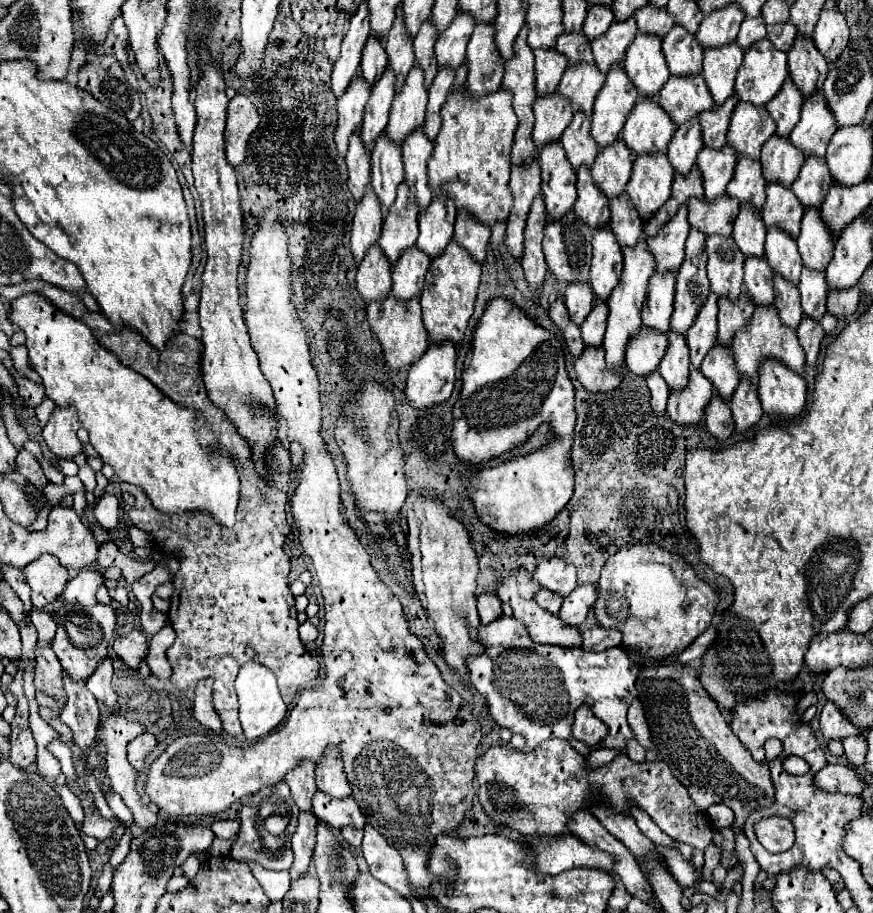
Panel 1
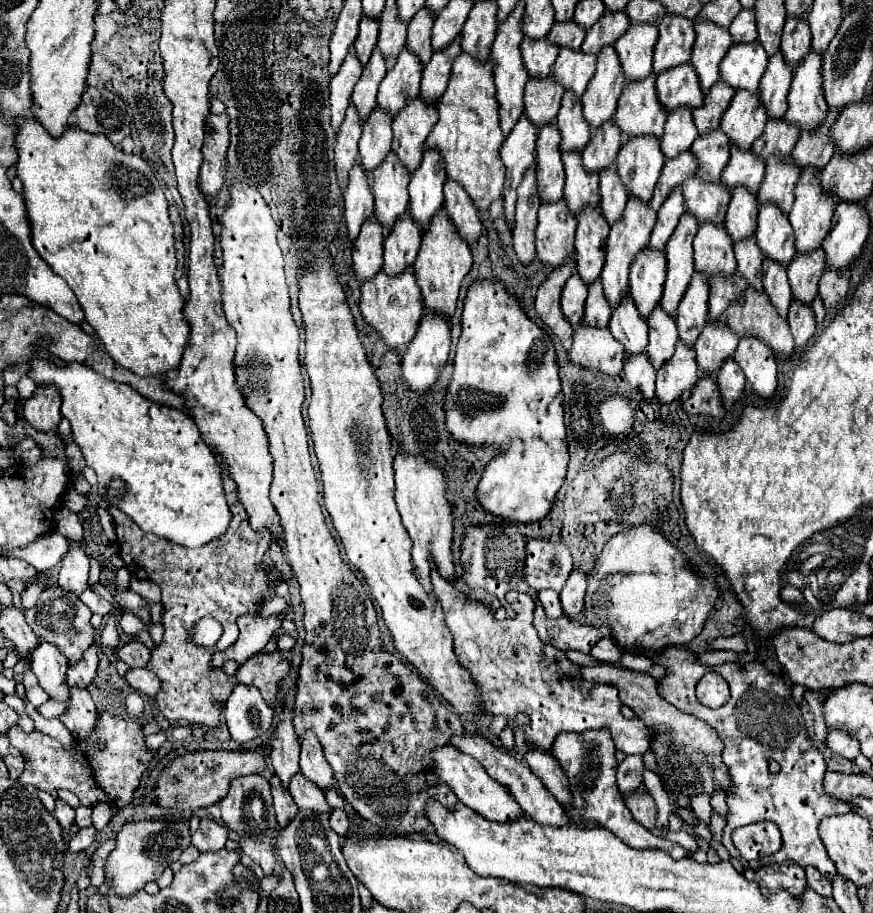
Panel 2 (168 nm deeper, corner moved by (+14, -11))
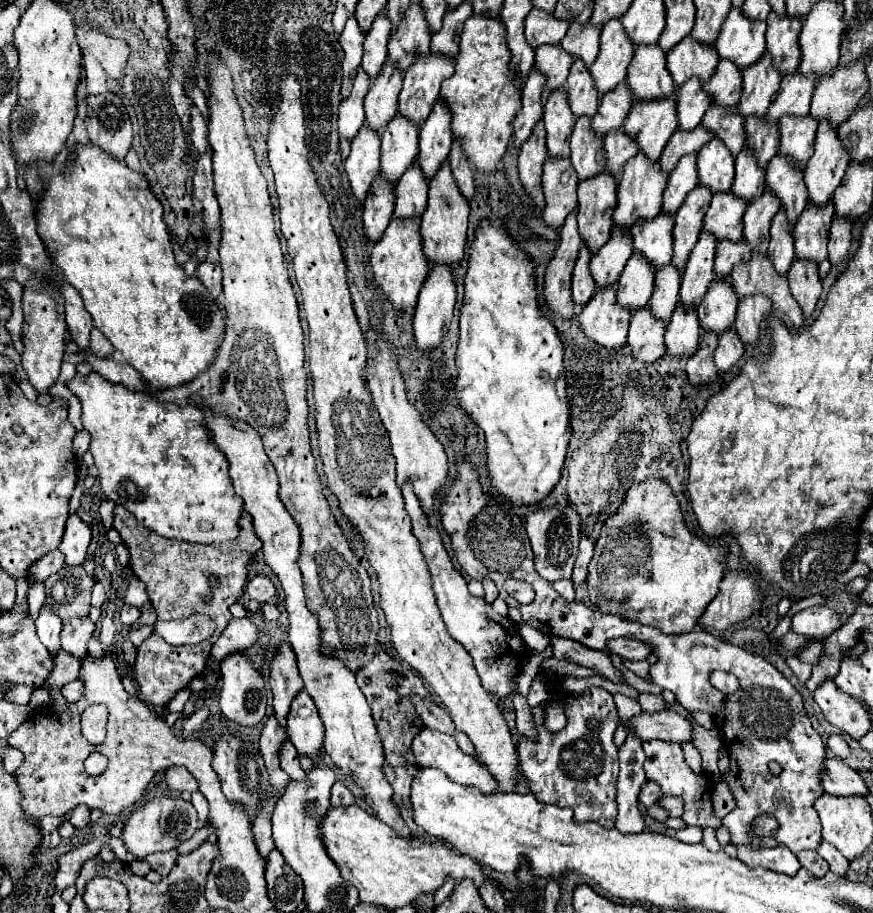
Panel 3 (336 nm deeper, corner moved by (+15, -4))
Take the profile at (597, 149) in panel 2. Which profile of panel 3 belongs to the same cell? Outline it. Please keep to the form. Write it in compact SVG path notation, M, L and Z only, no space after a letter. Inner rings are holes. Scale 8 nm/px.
M625 81L613 87L611 91L603 93L599 111L591 119L593 131L599 135L605 135L609 133L609 129L621 129L631 105L633 105L633 93L629 93L629 87L625 85Z

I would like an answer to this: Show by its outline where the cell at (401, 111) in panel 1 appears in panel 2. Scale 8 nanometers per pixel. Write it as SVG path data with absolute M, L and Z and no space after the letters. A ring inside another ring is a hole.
M402 50L396 66L384 76L378 88L378 108L388 116L396 118L406 104L418 96L422 78L422 64L418 56L408 50Z

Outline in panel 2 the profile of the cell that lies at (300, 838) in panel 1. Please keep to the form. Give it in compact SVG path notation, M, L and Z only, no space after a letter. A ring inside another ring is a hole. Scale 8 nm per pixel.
M276 776L270 778L270 784L272 784L272 796L274 796L274 810L276 810L276 818L278 818L278 824L280 828L286 828L286 824L298 814L298 808L294 804L294 800L290 798L288 792L282 792L282 786L280 786L280 780Z

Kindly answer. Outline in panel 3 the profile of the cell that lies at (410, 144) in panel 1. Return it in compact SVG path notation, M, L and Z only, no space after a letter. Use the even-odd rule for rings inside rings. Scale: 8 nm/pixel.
M439 53L419 55L405 71L399 95L399 113L415 123L423 123L441 91L441 81L455 69L455 59Z

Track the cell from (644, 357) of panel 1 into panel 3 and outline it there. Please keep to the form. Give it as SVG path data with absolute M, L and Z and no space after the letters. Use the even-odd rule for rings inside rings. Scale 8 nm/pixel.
M633 253L619 277L617 301L631 311L645 307L653 293L653 273L653 265L641 253Z

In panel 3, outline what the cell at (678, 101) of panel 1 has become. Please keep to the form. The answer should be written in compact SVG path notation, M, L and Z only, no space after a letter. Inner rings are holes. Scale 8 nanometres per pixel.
M687 35L685 39L681 39L679 45L675 45L669 53L667 53L667 69L673 75L675 87L681 87L689 77L699 77L701 81L709 81L709 77L715 73L715 67L719 63L719 55L715 45L701 45L701 41L693 41L691 35Z

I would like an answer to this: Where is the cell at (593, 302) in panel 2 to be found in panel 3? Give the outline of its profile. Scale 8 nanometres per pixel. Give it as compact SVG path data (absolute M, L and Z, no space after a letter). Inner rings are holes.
M613 227L611 239L591 257L591 273L595 283L601 289L605 285L615 285L631 253L633 253L633 235L629 233L629 229Z

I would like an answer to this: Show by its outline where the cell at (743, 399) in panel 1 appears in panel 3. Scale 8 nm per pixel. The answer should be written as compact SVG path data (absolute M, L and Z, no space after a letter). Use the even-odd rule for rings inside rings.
M735 329L723 331L719 335L719 345L717 345L715 355L713 355L713 361L715 361L717 369L729 371L739 361L739 357L743 355L743 349L745 349L745 343L739 339Z

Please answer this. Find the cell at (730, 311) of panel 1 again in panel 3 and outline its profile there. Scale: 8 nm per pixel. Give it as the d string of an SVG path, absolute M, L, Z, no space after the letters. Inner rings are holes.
M719 241L717 243L717 255L715 255L715 275L717 277L727 277L729 271L743 261L749 261L751 257L751 247L747 241Z

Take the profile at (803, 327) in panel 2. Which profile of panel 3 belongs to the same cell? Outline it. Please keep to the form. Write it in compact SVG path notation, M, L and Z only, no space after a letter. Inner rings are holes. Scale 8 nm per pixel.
M795 259L787 271L787 281L791 287L791 295L801 305L805 317L811 315L821 295L819 263L807 259Z

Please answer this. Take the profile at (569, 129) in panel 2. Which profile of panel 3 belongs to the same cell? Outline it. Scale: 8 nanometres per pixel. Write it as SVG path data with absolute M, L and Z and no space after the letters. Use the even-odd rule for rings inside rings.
M575 59L575 63L571 65L569 77L567 77L567 93L569 93L569 105L571 111L581 117L581 115L589 115L593 117L597 113L597 105L599 105L599 93L595 89L593 77L589 73L589 67Z

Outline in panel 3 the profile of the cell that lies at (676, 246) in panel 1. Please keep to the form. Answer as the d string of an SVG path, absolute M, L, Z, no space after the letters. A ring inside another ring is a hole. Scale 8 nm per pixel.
M689 153L681 157L677 169L669 175L667 187L663 191L663 213L675 213L687 193L699 185L697 179L697 153Z

